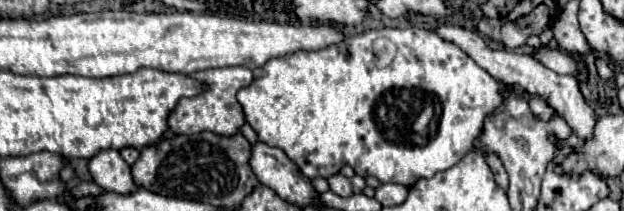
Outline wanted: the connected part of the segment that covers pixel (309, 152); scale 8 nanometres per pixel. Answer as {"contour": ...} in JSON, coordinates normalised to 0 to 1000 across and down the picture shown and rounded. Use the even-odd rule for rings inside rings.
{"contour":[[[615,128],[615,137],[599,137],[599,147],[580,147],[574,166],[561,166],[554,175],[548,204],[542,213],[529,213],[522,232],[513,232],[513,242],[478,242],[478,251],[468,251],[462,270],[446,270],[446,280],[433,280],[423,318],[420,318],[420,355],[410,355],[407,384],[397,403],[397,412],[388,412],[381,431],[381,488],[388,498],[388,526],[391,526],[391,555],[394,555],[394,583],[410,621],[413,659],[433,697],[446,697],[452,706],[462,754],[468,773],[478,782],[481,820],[494,848],[503,848],[503,839],[519,839],[526,848],[529,829],[538,829],[548,782],[561,782],[571,829],[577,839],[603,839],[609,848],[612,867],[641,867],[647,886],[660,886],[670,848],[676,839],[692,839],[699,829],[702,810],[715,810],[721,801],[728,773],[734,773],[734,754],[740,754],[750,716],[760,706],[760,668],[766,659],[769,621],[772,621],[772,592],[776,592],[776,555],[785,545],[795,507],[801,507],[808,479],[811,479],[811,450],[808,431],[827,431],[837,469],[846,479],[849,498],[849,526],[865,564],[865,573],[881,573],[888,545],[894,545],[894,526],[878,498],[875,460],[869,450],[853,450],[846,431],[837,431],[837,422],[827,422],[821,403],[808,403],[801,393],[798,374],[792,374],[785,346],[772,336],[772,318],[766,318],[737,223],[728,223],[724,204],[715,204],[712,185],[705,185],[702,166],[696,166],[689,137],[683,128]],[[679,517],[679,583],[663,583],[670,564],[670,536],[676,536]]]}

